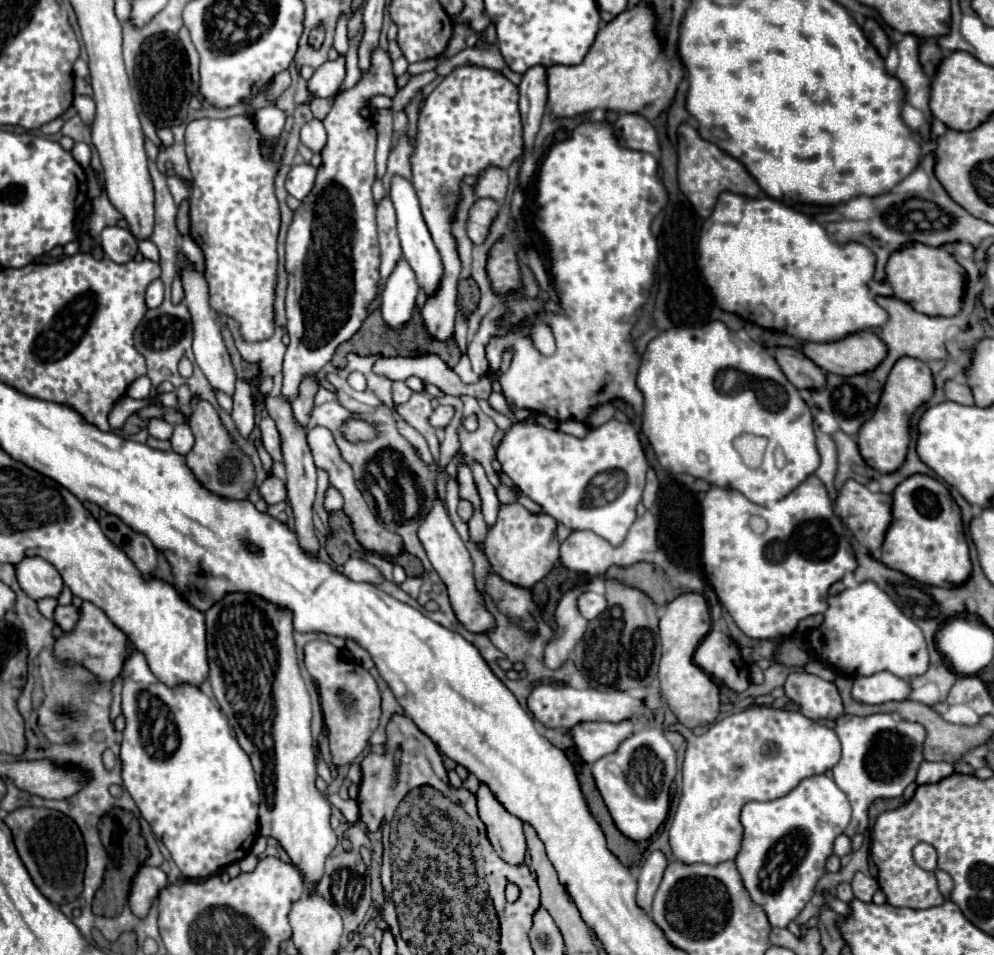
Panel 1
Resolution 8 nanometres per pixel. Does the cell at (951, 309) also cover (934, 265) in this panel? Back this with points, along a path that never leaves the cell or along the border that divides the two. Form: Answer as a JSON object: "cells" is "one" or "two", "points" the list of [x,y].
{"cells":"one","points":[[936,289]]}

